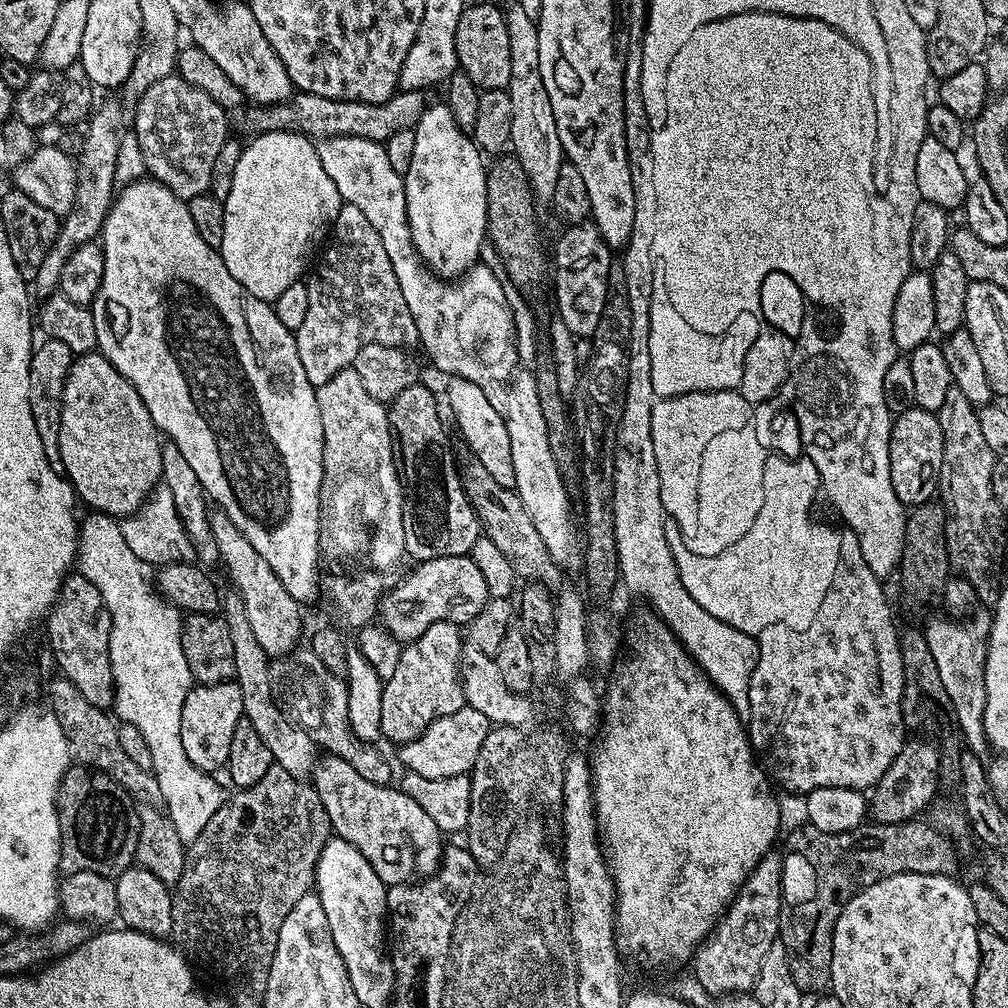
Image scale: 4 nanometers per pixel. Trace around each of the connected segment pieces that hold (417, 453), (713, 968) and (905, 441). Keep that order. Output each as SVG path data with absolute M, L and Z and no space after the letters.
M418 382L414 386L406 386L406 390L402 390L387 409L400 487L404 489L405 553L413 556L416 562L469 555L474 542L478 542L482 534L480 517L464 492L462 472L458 460L456 464L452 457L452 444L448 441L435 394L424 382Z
M779 855L762 857L708 933L707 940L696 949L695 978L713 996L748 994L755 989L762 958L766 958L766 950L777 943L780 934L780 875L783 869L784 862Z
M911 408L893 419L890 434L890 482L905 506L929 503L937 495L942 470L942 426L935 412Z

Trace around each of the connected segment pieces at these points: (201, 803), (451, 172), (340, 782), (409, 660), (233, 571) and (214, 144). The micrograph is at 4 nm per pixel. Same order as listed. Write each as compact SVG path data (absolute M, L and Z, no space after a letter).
M92 512L88 515L90 516L85 521L83 519L78 528L76 562L79 573L98 588L111 618L110 662L115 682L112 710L121 723L136 726L145 739L152 757L151 772L158 782L164 810L174 822L178 836L185 844L189 844L225 804L228 792L214 780L216 778L211 773L194 767L182 747L182 706L185 705L186 694L194 684L182 651L181 630L184 616L181 609L174 607L158 593L156 568L138 558L128 547L120 524L107 513Z
M429 103L415 129L414 158L410 160L410 170L403 173L410 234L418 254L432 273L441 278L459 278L481 259L480 251L486 248L489 173L486 168L484 172L485 157L471 135L458 126L447 103Z
M331 754L319 757L314 787L318 798L322 798L333 833L350 842L370 862L386 886L427 878L440 867L443 833L434 818L430 818L430 814L426 814L426 810L422 810L422 806L418 806L418 802L399 787L388 788L387 783L370 782L362 778L350 762Z
M449 620L434 622L426 634L409 640L401 647L398 666L382 690L382 726L380 735L393 746L418 738L438 718L465 707L463 682L460 680L460 656L466 645L462 628Z
M222 510L213 511L210 515L210 526L214 534L214 542L220 551L222 564L228 567L228 576L232 579L231 587L240 593L246 618L250 618L250 626L254 629L254 638L258 638L258 646L266 650L269 658L279 658L297 651L300 635L304 632L304 620L300 617L301 601L295 600L278 582L278 574L266 566L266 558L246 542L246 534L230 522L230 518Z
M173 74L154 82L134 104L134 131L141 146L147 175L164 184L182 201L205 195L212 187L214 158L230 138L229 113L210 94Z

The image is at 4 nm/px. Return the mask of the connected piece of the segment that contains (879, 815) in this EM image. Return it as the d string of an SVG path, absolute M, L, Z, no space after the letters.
M909 739L898 754L898 758L886 770L886 774L875 784L870 792L870 816L878 824L900 824L903 820L917 819L937 799L936 787L941 787L940 750L935 743L928 740Z

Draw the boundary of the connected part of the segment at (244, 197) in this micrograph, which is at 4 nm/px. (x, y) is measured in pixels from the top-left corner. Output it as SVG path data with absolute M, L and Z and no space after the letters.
M262 132L251 137L253 140L249 144L245 143L240 150L238 166L234 169L234 183L230 185L230 194L222 201L224 205L224 229L222 230L222 246L218 249L221 258L226 262L226 270L254 294L254 298L274 302L286 286L294 286L303 276L304 271L308 268L308 263L312 260L312 255L325 243L326 237L331 233L340 209L342 201L338 194L338 186L334 186L330 174L326 174L325 167L322 166L322 158L318 158L316 153L316 144L303 132Z

